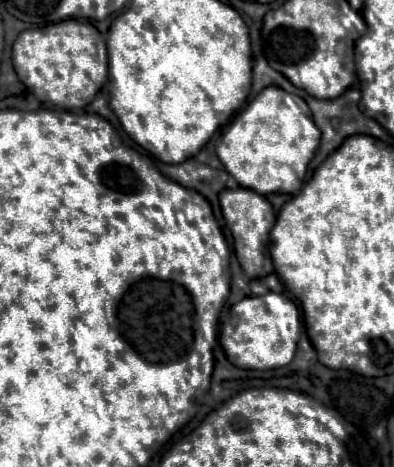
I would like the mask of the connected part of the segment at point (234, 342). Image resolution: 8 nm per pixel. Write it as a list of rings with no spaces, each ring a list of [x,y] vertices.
[[[267,292],[265,296],[249,296],[223,314],[219,342],[225,354],[229,352],[227,356],[233,366],[245,370],[271,370],[291,362],[301,336],[301,326],[301,314],[295,302],[283,294]]]

